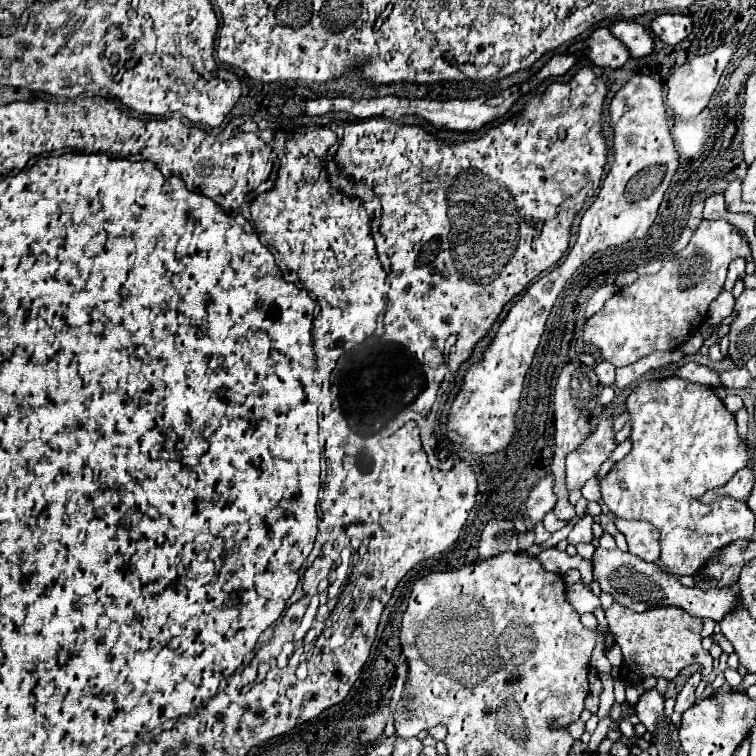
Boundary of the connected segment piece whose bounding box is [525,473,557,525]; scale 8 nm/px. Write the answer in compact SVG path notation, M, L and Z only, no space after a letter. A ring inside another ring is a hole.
M547 473L543 479L539 479L537 487L529 493L529 499L527 499L525 507L527 507L527 517L533 525L541 523L543 517L549 511L553 511L553 507L557 503L557 497L551 491L551 487L553 487L553 477L551 477L551 473Z

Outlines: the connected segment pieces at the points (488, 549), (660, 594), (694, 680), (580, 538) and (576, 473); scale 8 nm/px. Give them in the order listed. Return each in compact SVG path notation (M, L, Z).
M489 521L479 541L479 557L489 559L503 551L519 551L517 531L511 521Z
M597 547L595 555L593 555L593 573L595 579L599 581L601 589L611 593L615 597L615 601L631 607L633 611L647 611L653 607L663 607L663 605L673 605L673 607L681 607L683 611L687 611L693 617L707 617L713 621L721 621L725 615L733 613L741 601L739 597L739 587L731 585L731 587L723 587L723 589L711 589L711 591L703 591L699 587L685 587L681 585L681 581L673 575L667 573L665 569L661 569L655 563L647 563L631 553L623 553L619 549L615 551L607 551Z
M701 673L691 675L691 679L685 683L683 691L681 691L681 693L679 693L679 697L677 697L675 713L685 713L685 711L687 711L691 705L696 703L695 691L699 683L701 683Z
M585 515L583 519L577 521L573 531L569 533L569 543L579 545L579 543L591 543L593 541L593 517Z
M609 417L601 419L597 431L567 457L567 489L581 489L587 479L591 479L601 465L611 457L615 443L615 431Z

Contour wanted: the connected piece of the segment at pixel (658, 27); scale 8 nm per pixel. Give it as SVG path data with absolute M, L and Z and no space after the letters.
M663 13L651 23L653 35L669 45L677 45L683 39L687 39L691 29L693 29L693 19L683 13Z

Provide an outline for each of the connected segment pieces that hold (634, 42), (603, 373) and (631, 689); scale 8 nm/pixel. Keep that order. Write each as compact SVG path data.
M615 21L611 25L611 33L629 47L633 57L647 57L655 49L651 33L635 21Z
M607 361L599 363L595 367L595 373L597 373L597 377L599 377L603 387L611 387L615 383L615 367L611 363L607 363Z
M641 682L626 685L626 699L630 703L631 707L634 707L643 693L644 687Z

